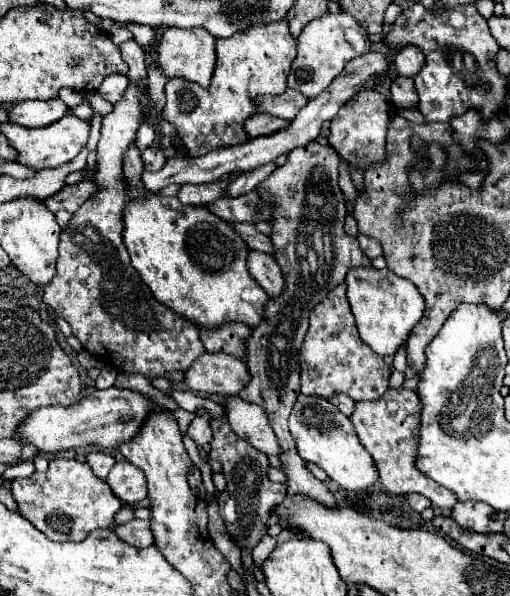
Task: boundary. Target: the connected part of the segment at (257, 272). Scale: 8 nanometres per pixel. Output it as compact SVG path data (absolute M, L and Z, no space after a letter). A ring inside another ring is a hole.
M249 250L247 270L251 270L251 276L257 280L257 284L269 296L279 296L283 292L285 280L283 280L281 268L275 264L271 254L265 254L265 252L259 252L259 250Z

